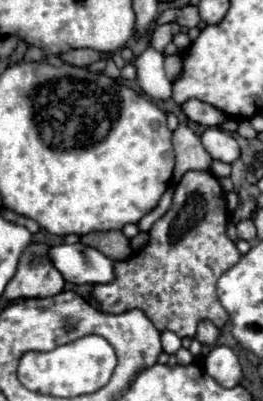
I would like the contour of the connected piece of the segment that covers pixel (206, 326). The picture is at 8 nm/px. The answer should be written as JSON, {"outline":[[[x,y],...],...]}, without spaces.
{"outline":[[[205,320],[205,322],[199,324],[195,338],[197,338],[203,346],[215,346],[215,344],[217,344],[217,338],[219,338],[219,330],[217,330],[209,320]]]}

